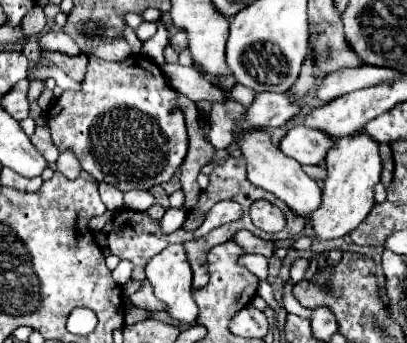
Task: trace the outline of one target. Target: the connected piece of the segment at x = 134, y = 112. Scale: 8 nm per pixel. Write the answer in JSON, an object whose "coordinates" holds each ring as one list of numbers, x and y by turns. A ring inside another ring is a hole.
{"coordinates":[[132,54,120,62,88,56,88,74,82,82,82,88,78,92,66,90,52,104,46,120,58,150,72,148,86,174,98,182,108,182,122,192,150,190,156,184,168,182,188,150,184,114,176,106,174,90,170,90,164,72,142,54]]}

